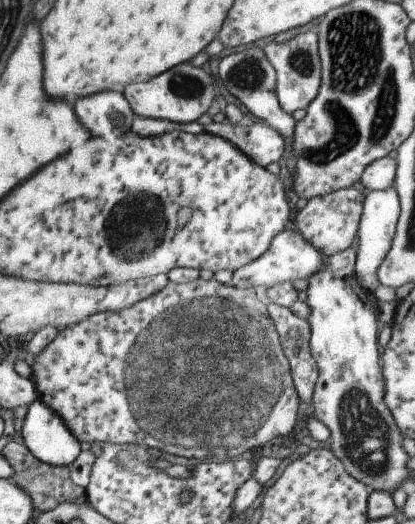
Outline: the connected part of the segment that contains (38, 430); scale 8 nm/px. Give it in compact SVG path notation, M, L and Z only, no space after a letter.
M37 399L27 410L21 432L30 453L48 465L67 467L82 451L64 421Z

